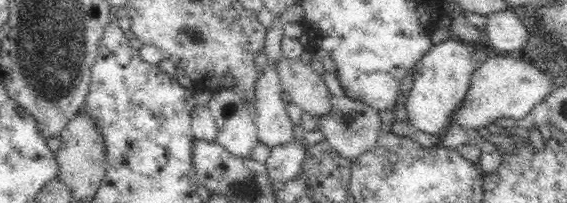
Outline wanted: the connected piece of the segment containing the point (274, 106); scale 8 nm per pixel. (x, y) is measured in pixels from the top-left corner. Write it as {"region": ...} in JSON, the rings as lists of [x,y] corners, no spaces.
{"region":[[[271,53],[267,55],[267,69],[258,80],[256,90],[255,124],[258,130],[258,141],[272,148],[283,146],[293,139],[295,125],[291,123],[285,111],[285,103],[282,100],[283,89],[278,75],[279,53],[271,59]]]}

